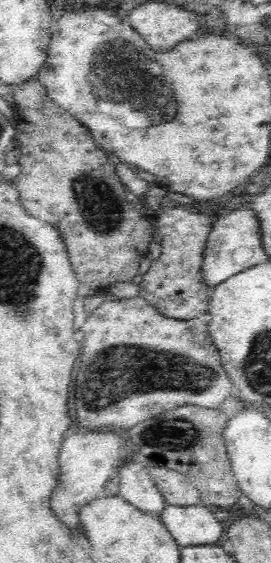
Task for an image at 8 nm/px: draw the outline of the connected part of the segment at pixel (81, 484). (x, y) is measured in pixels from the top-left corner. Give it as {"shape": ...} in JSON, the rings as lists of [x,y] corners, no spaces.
{"shape":[[[100,429],[77,431],[63,439],[62,449],[58,455],[60,466],[60,485],[52,493],[50,506],[58,517],[70,528],[80,526],[80,511],[84,505],[94,499],[102,498],[106,483],[114,476],[122,465],[132,461],[135,456],[128,438],[122,430]]]}

